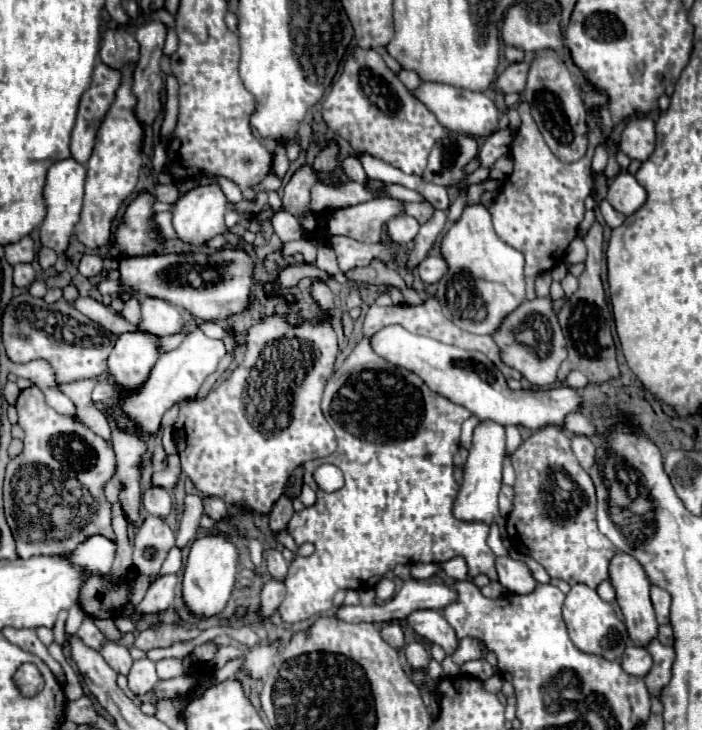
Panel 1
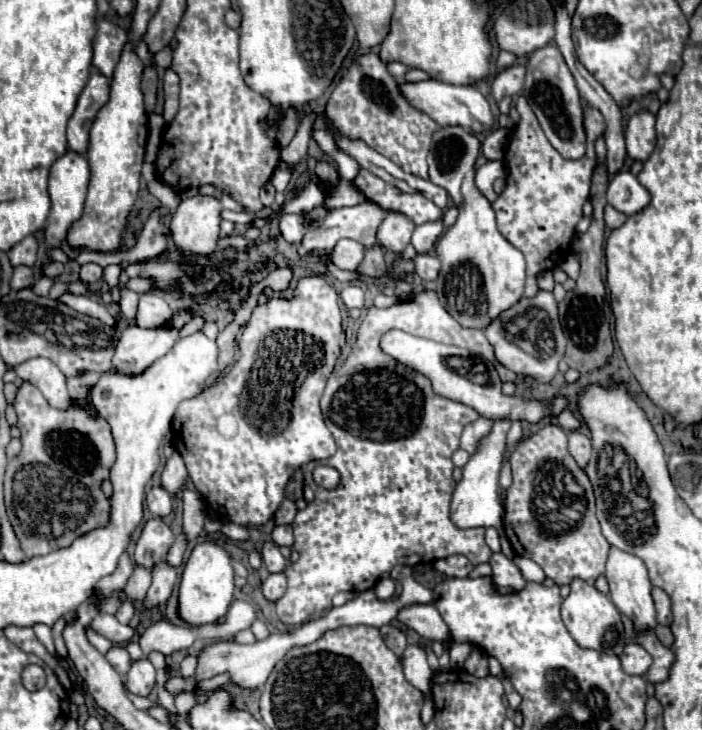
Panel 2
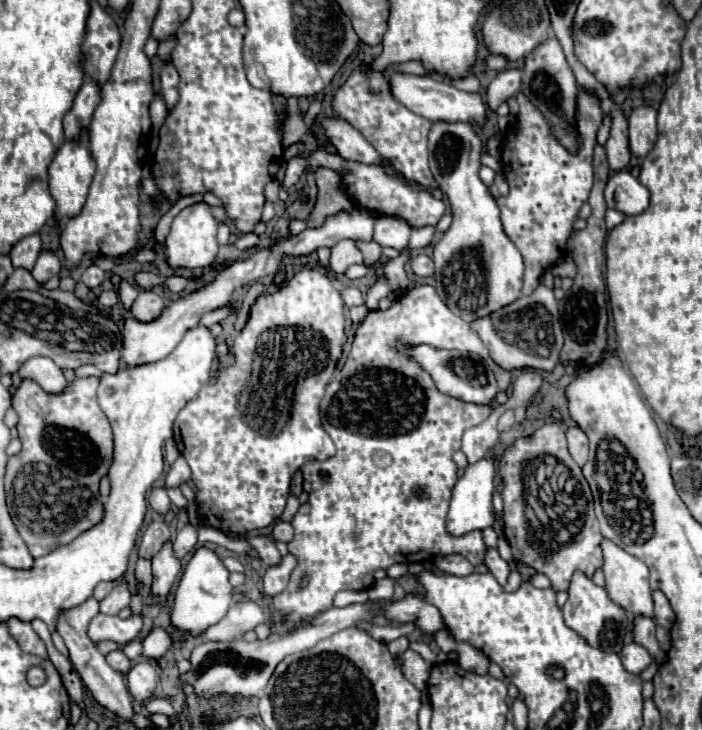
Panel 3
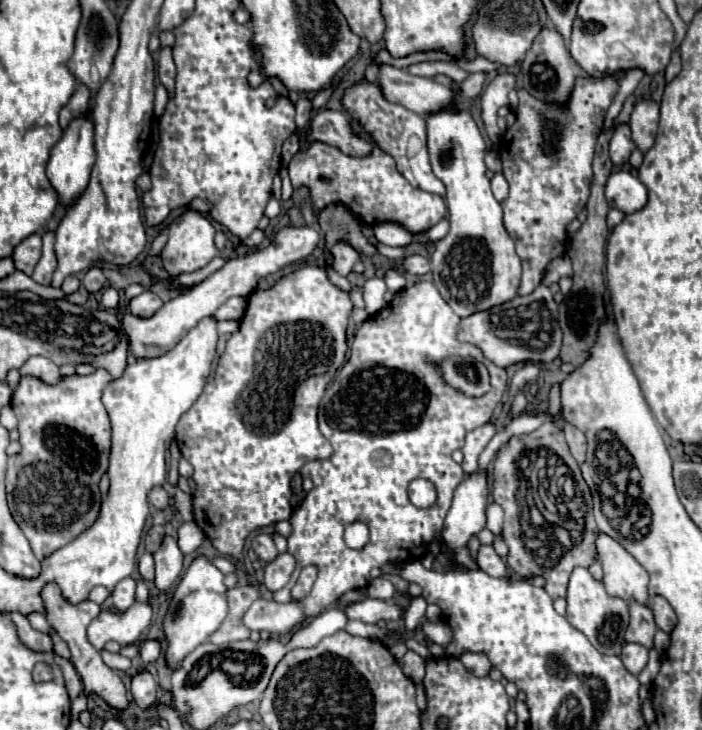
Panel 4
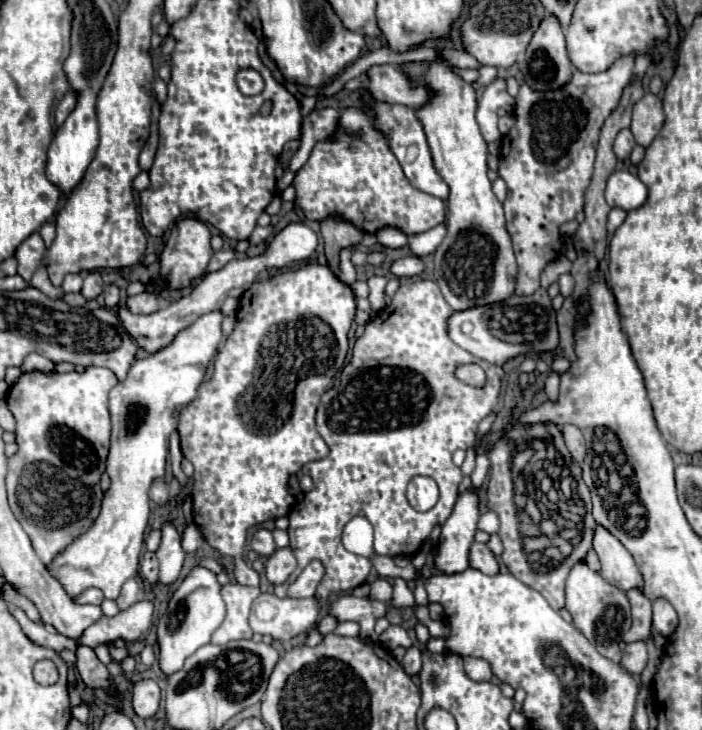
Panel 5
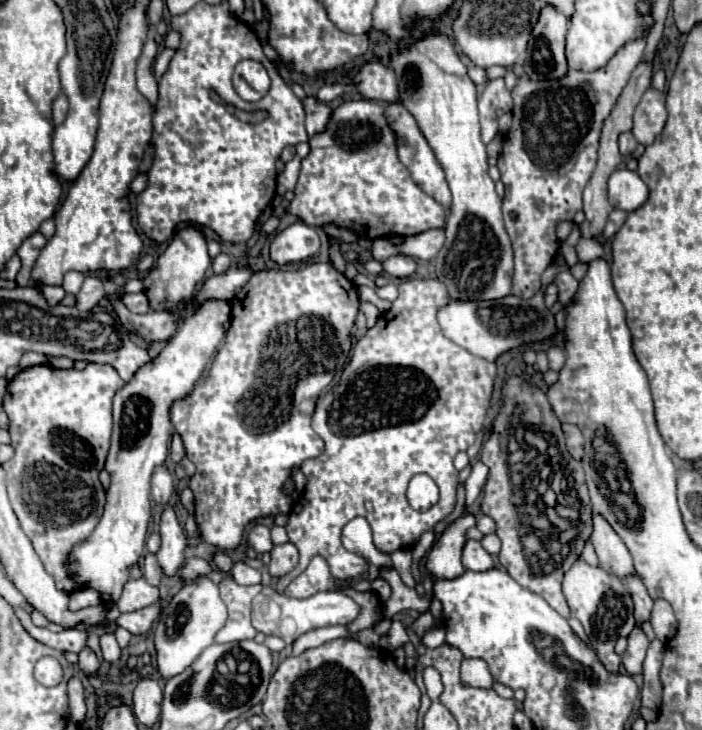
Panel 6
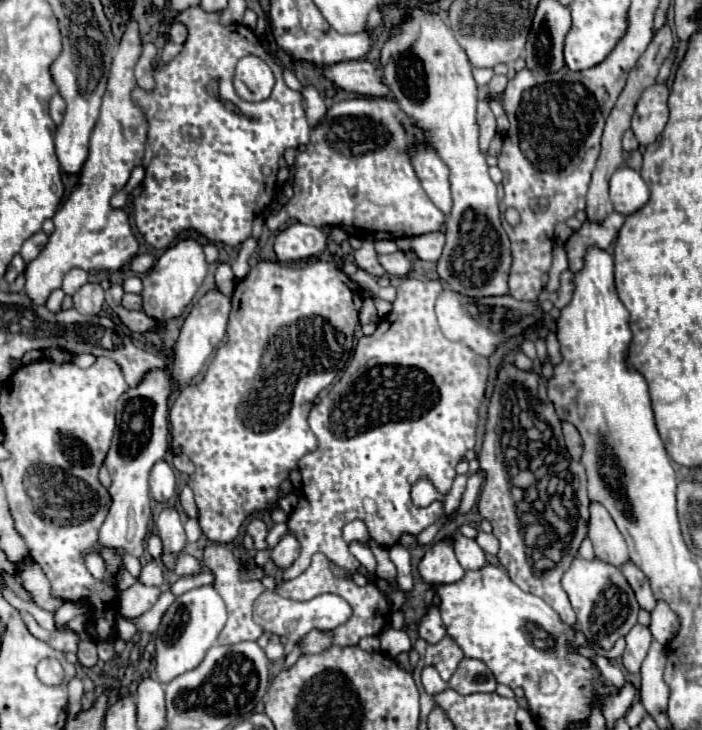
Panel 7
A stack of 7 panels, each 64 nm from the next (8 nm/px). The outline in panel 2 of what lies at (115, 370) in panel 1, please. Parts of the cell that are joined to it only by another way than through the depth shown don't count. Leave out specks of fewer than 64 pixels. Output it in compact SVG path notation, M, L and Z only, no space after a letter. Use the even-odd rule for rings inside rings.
M184 310L176 312L174 324L170 328L156 328L144 330L136 324L130 324L116 344L116 352L112 358L114 370L118 374L142 374L150 364L162 358L178 340L178 330L190 320L192 316Z

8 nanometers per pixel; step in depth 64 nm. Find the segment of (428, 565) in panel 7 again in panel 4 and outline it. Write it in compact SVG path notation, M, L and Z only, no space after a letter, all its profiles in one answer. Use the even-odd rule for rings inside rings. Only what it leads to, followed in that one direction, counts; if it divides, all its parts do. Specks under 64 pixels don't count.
M474 470L472 474L468 474L454 490L454 500L452 500L452 506L448 510L448 516L444 520L444 532L442 532L442 538L444 542L450 546L450 550L454 552L454 558L456 562L460 564L466 564L468 569L478 569L475 562L470 562L470 556L468 556L468 540L472 538L472 534L478 534L484 526L486 526L486 506L488 506L488 470Z

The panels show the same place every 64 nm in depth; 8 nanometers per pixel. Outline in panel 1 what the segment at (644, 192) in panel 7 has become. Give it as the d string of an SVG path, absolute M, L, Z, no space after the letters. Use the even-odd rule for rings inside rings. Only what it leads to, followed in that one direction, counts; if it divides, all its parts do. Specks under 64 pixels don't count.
M620 172L608 186L608 202L624 216L630 216L646 202L646 190L632 174Z

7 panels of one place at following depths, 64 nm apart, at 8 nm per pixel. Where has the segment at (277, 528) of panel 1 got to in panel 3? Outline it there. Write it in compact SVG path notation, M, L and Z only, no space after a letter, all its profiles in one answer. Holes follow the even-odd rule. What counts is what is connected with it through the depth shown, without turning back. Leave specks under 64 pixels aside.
M290 495L290 498L287 500L286 510L284 510L284 514L280 516L280 520L286 520L286 522L291 522L292 518L294 518L296 512L300 507L300 502L298 497L294 495Z

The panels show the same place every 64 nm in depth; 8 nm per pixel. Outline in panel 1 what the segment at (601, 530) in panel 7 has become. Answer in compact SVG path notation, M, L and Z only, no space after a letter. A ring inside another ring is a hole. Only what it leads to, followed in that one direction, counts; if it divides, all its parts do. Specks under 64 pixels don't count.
M616 554L610 564L610 582L616 588L616 602L622 608L624 622L628 626L628 636L634 646L648 646L650 640L658 636L658 622L654 616L654 608L650 602L650 582L644 568L628 554Z

